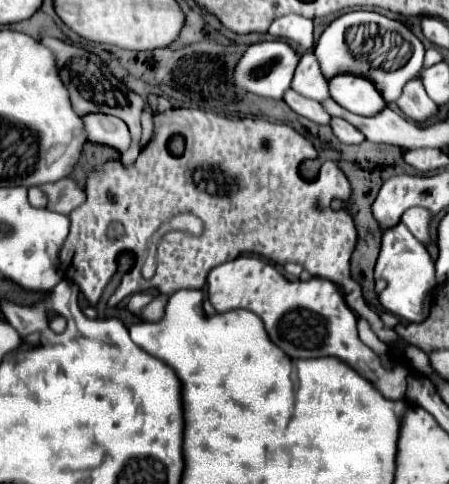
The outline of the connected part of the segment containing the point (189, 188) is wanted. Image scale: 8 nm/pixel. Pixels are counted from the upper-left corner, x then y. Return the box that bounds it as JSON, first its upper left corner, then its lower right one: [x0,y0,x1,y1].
[60,108,400,346]

